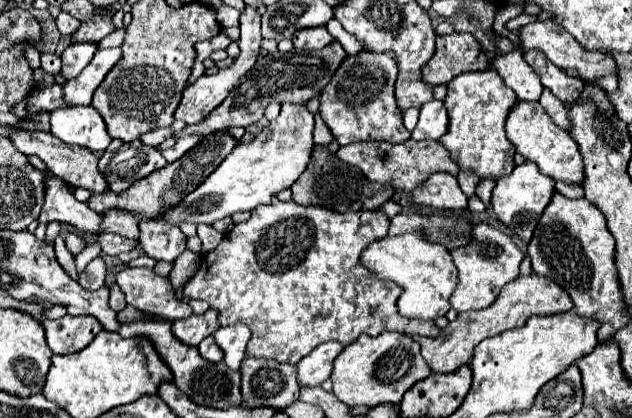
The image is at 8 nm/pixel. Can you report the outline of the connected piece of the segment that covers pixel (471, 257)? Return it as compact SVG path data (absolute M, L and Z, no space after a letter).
M487 222L473 224L471 240L465 246L451 250L451 256L459 270L459 282L457 282L457 288L451 294L449 302L457 312L483 310L483 308L491 306L495 302L497 294L501 292L501 288L519 276L519 266L525 258L525 254L513 244L513 240L505 232L493 228Z

